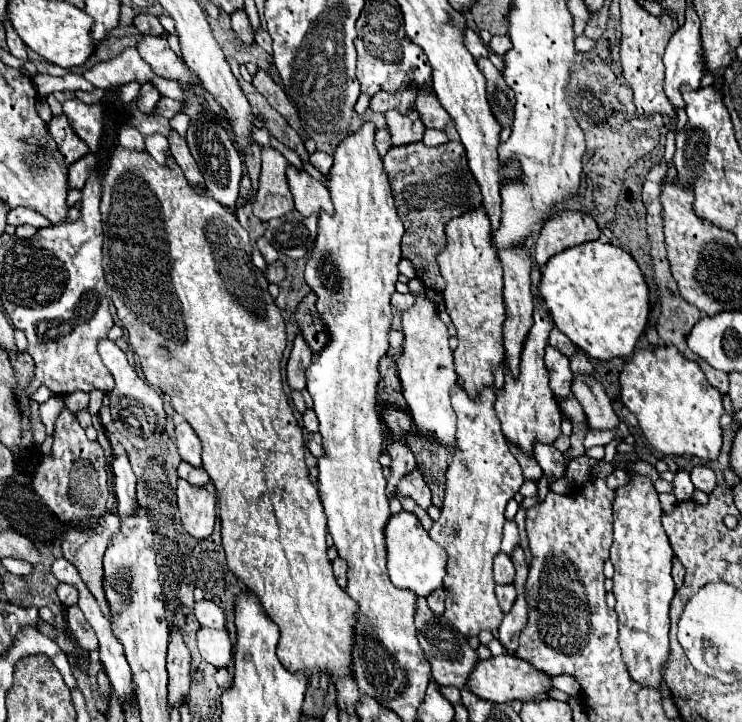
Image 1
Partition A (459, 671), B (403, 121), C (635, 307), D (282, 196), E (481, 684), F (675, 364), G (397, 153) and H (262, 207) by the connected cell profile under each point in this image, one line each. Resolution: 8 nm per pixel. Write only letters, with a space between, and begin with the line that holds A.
A
B
C
D H
E
F
G

